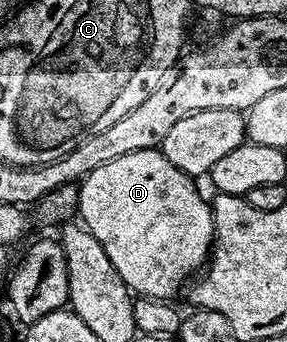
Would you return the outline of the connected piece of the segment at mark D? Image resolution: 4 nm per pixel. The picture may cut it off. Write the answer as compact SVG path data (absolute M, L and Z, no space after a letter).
M159 149L121 155L121 159L101 163L97 171L83 178L79 185L78 216L83 216L82 224L95 236L97 243L105 247L109 263L113 263L117 275L121 275L132 294L170 302L175 299L171 297L178 295L179 288L188 284L187 276L194 269L204 268L215 239L215 214L208 198L206 201L195 185L198 184L192 177L173 167Z

